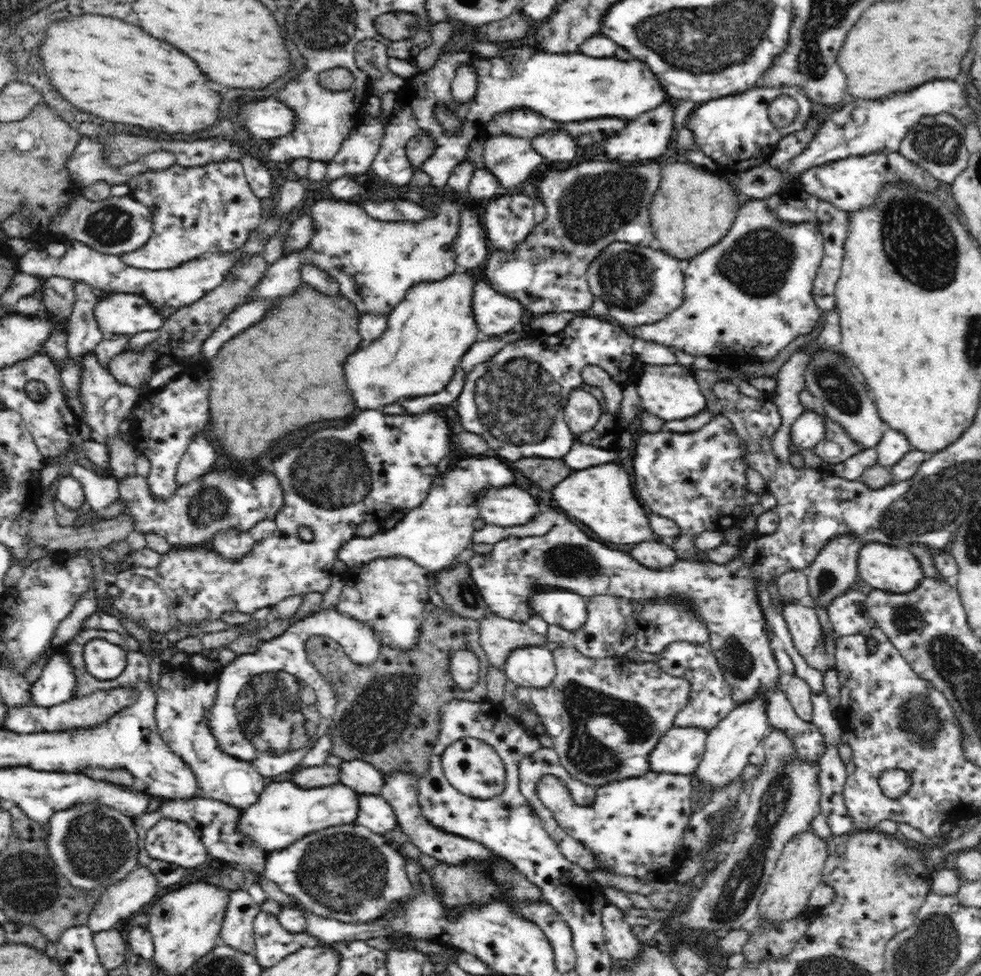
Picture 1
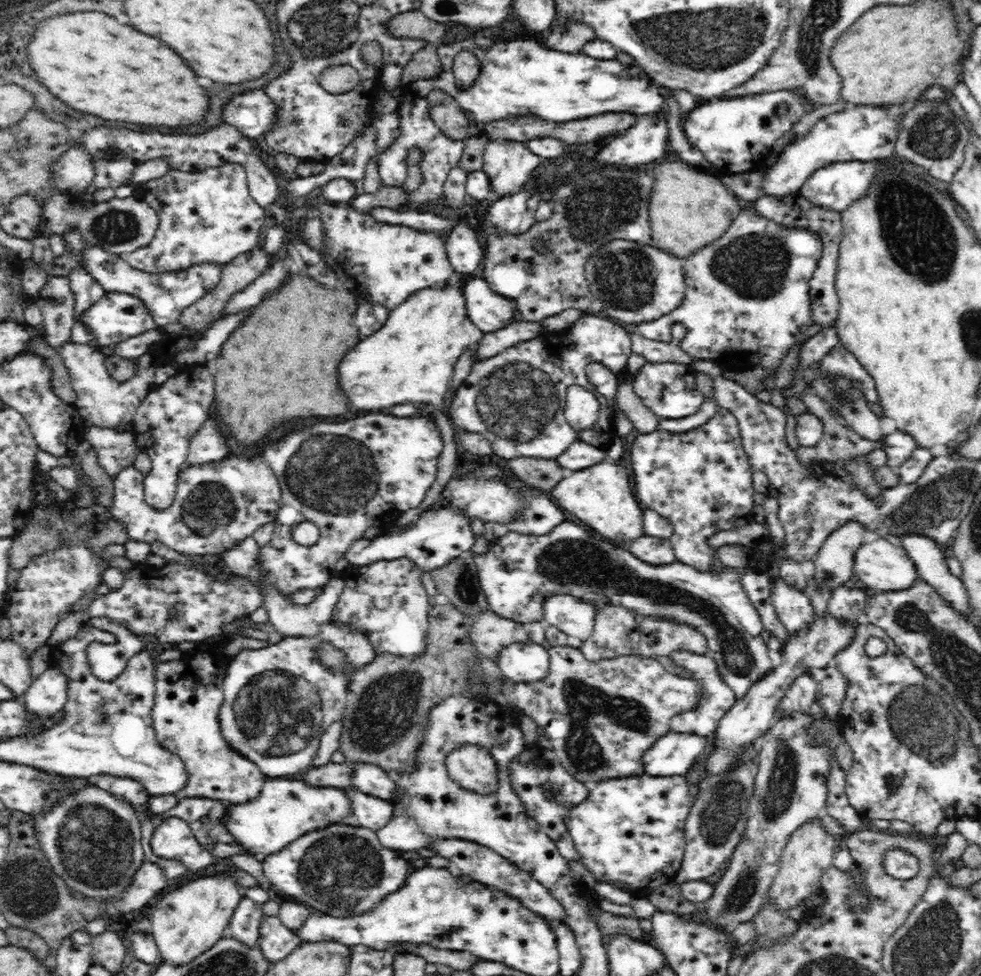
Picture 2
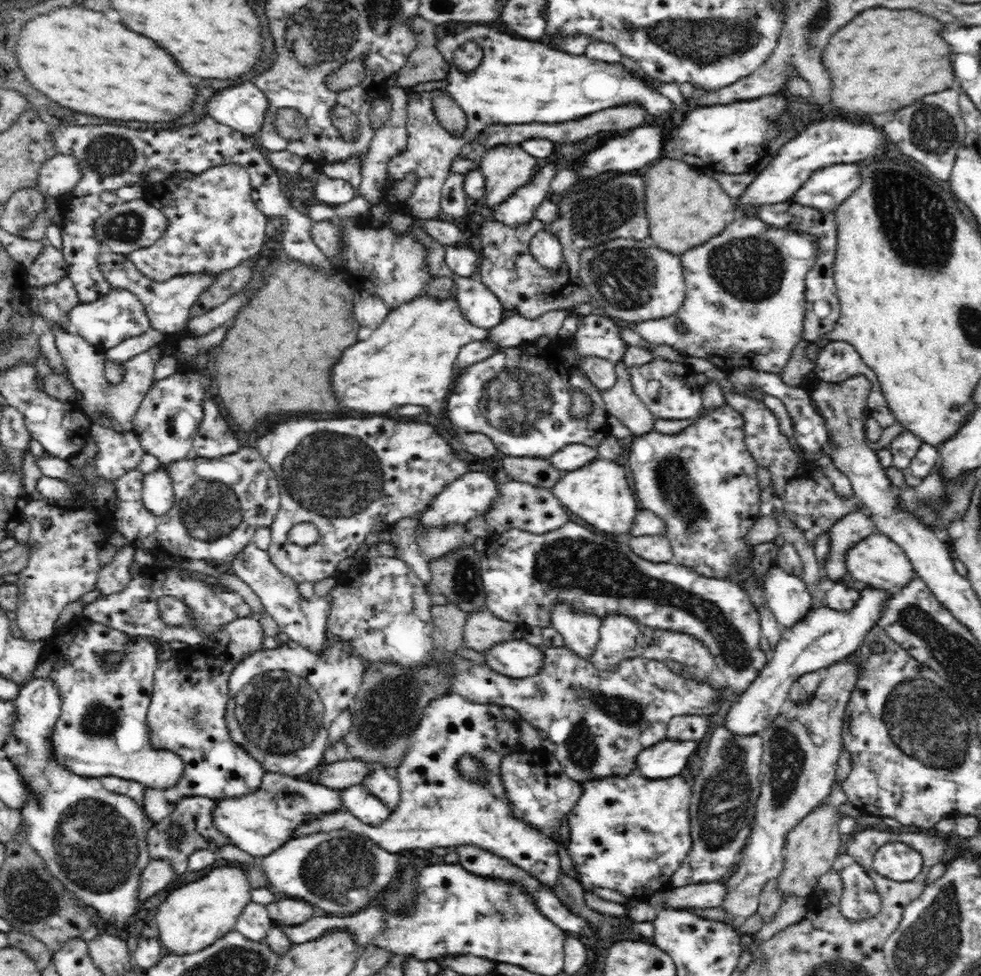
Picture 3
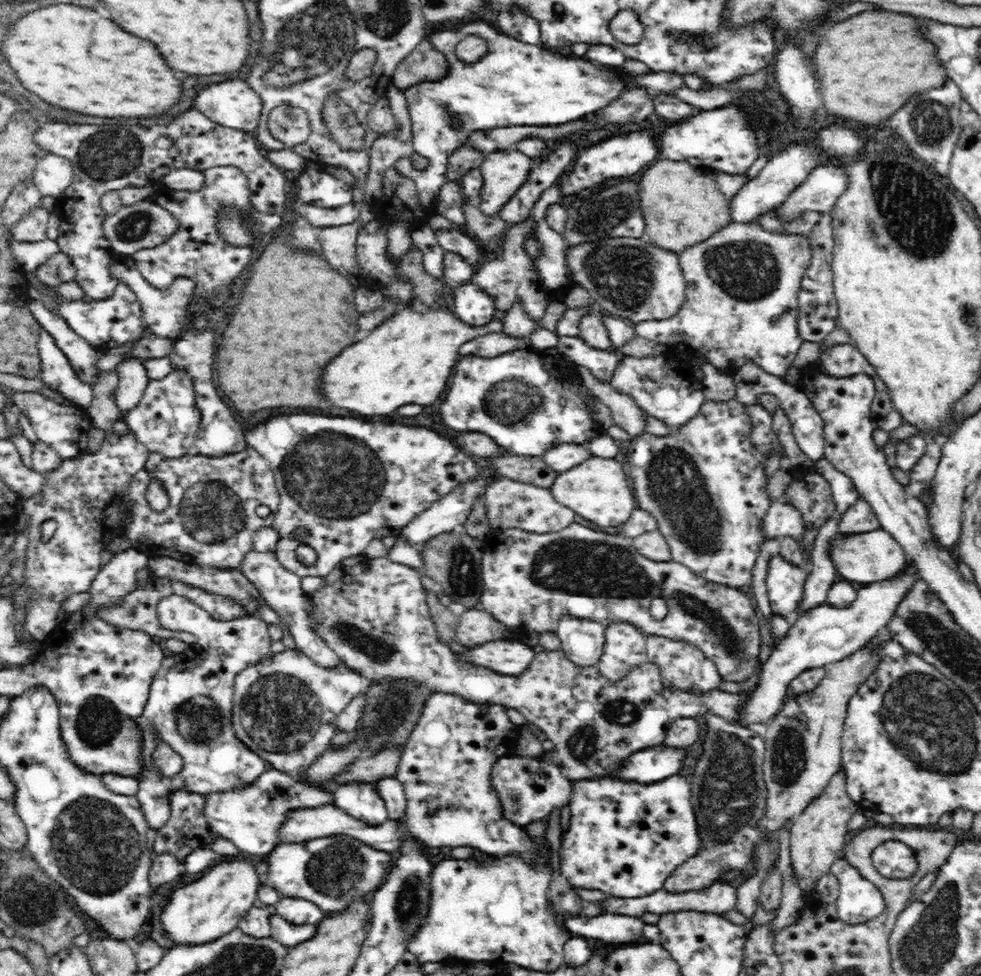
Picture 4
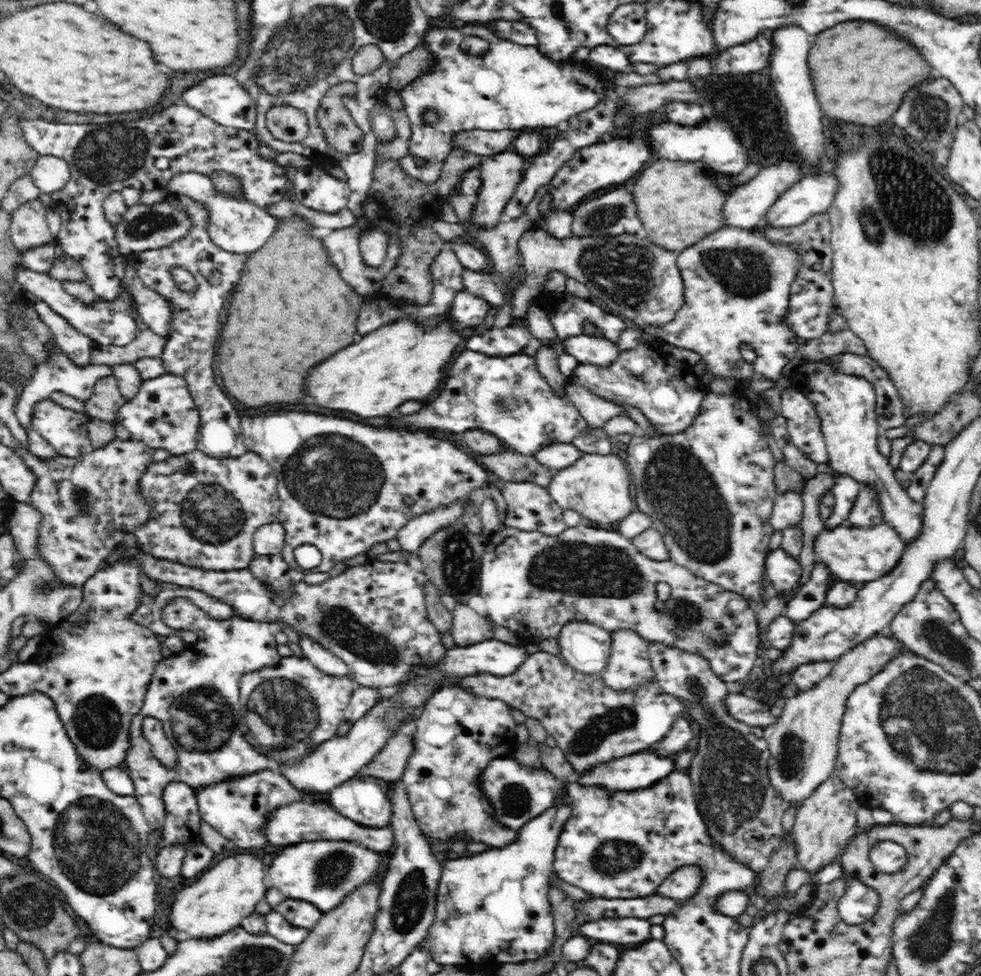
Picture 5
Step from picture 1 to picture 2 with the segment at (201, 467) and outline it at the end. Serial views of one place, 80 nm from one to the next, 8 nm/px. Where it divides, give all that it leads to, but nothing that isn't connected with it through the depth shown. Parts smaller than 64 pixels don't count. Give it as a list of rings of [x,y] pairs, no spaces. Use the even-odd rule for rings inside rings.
[[[210,418],[191,438],[184,467],[220,462],[228,452],[226,438],[220,434],[216,420]]]

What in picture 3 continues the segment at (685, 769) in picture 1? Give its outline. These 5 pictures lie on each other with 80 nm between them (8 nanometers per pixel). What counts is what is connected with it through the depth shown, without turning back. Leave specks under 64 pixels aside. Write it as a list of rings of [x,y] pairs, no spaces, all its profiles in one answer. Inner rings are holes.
[[[664,738],[643,750],[635,759],[636,771],[648,780],[682,774],[688,759],[697,751],[699,741],[674,741]]]

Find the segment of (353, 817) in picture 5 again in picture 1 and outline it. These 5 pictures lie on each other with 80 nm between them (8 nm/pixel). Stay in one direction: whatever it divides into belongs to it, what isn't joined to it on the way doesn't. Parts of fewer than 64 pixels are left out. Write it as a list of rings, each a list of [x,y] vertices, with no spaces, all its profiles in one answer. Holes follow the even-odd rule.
[[[381,794],[359,795],[356,824],[382,836],[398,826],[393,807]]]

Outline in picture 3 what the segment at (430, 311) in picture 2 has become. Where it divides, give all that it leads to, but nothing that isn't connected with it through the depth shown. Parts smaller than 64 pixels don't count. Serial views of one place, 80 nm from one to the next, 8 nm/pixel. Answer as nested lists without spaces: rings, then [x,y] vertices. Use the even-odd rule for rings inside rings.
[[[422,292],[414,300],[391,309],[384,322],[370,334],[368,340],[362,340],[344,350],[338,364],[332,368],[334,394],[344,408],[352,408],[358,412],[382,414],[396,406],[416,404],[428,406],[430,412],[440,418],[442,404],[446,402],[446,394],[452,384],[454,360],[458,358],[458,350],[461,350],[464,344],[482,342],[488,338],[489,330],[473,326],[463,315],[454,294],[448,298],[436,298]],[[433,500],[426,504],[424,510],[418,510],[414,516],[408,518],[400,518],[398,522],[393,524],[389,529],[390,538],[395,544],[397,550],[397,558],[403,560],[417,575],[422,579],[424,586],[432,586],[432,575],[426,559],[420,555],[416,539],[414,539],[414,530],[419,522],[421,514],[429,509]]]

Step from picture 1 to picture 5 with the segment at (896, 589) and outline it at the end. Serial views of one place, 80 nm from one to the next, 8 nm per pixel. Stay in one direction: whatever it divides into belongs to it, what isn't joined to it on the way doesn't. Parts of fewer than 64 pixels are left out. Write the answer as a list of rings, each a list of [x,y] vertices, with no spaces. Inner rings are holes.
[[[882,522],[873,527],[850,527],[844,523],[837,527],[824,528],[816,537],[814,548],[818,560],[827,565],[836,580],[865,583],[894,570],[905,546],[897,531]]]

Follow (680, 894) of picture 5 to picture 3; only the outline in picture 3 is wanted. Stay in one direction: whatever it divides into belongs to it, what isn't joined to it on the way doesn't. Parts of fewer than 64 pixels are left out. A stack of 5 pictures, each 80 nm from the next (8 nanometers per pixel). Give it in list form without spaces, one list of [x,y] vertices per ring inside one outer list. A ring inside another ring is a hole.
[[[727,727],[712,730],[708,752],[691,790],[690,837],[693,846],[667,887],[717,882],[735,870],[748,844],[761,789],[762,740],[758,735],[734,735]]]

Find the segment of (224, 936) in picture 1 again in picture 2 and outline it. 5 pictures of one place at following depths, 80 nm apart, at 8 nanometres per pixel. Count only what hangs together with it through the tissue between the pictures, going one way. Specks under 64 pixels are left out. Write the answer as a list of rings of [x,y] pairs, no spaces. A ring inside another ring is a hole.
[[[244,896],[238,906],[234,908],[234,914],[230,916],[229,926],[226,928],[226,936],[245,944],[247,947],[258,946],[258,924],[262,920],[264,912],[262,905]]]

